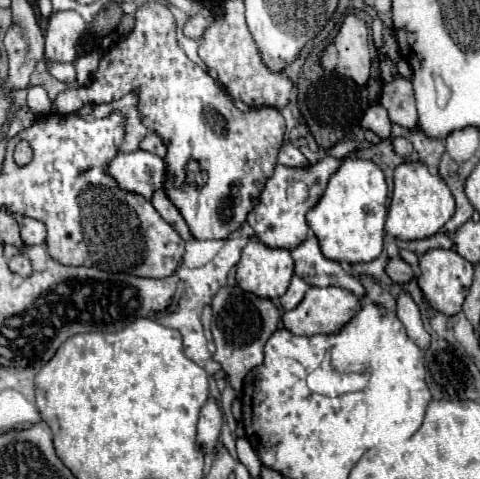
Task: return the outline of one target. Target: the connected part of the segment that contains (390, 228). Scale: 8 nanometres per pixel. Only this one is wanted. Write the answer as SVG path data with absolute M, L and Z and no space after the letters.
M402 162L394 170L394 192L386 220L386 232L402 240L428 238L450 220L454 206L454 196L448 184L438 174L430 174L424 162Z

